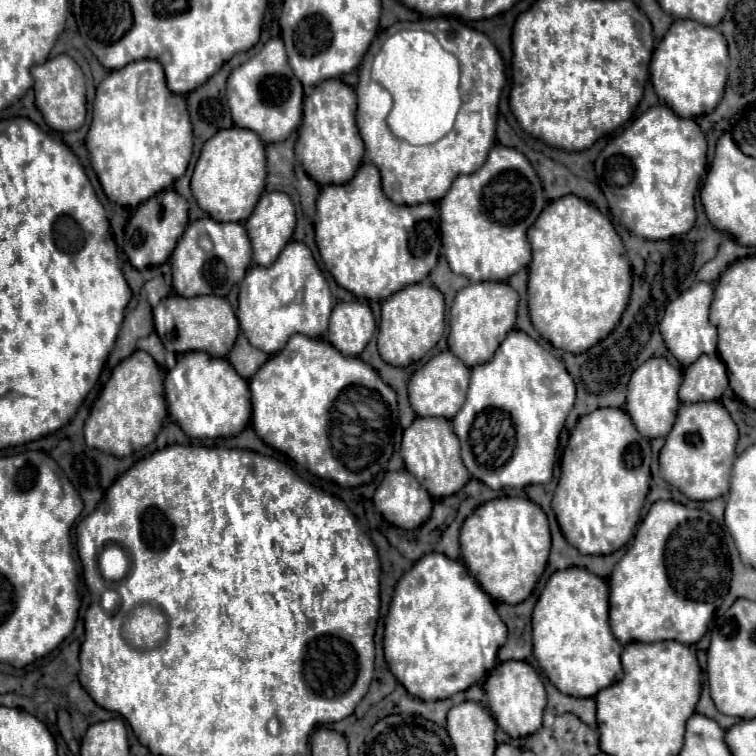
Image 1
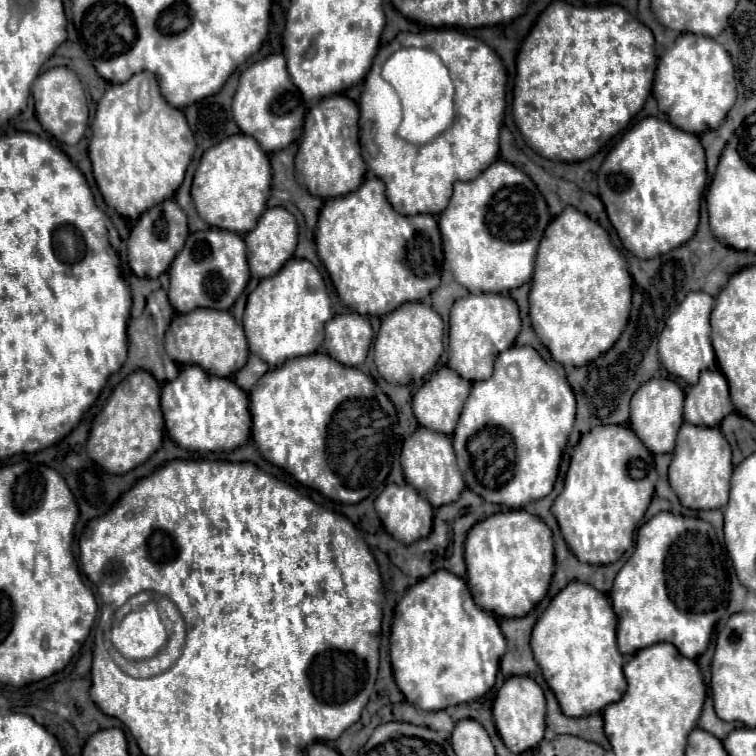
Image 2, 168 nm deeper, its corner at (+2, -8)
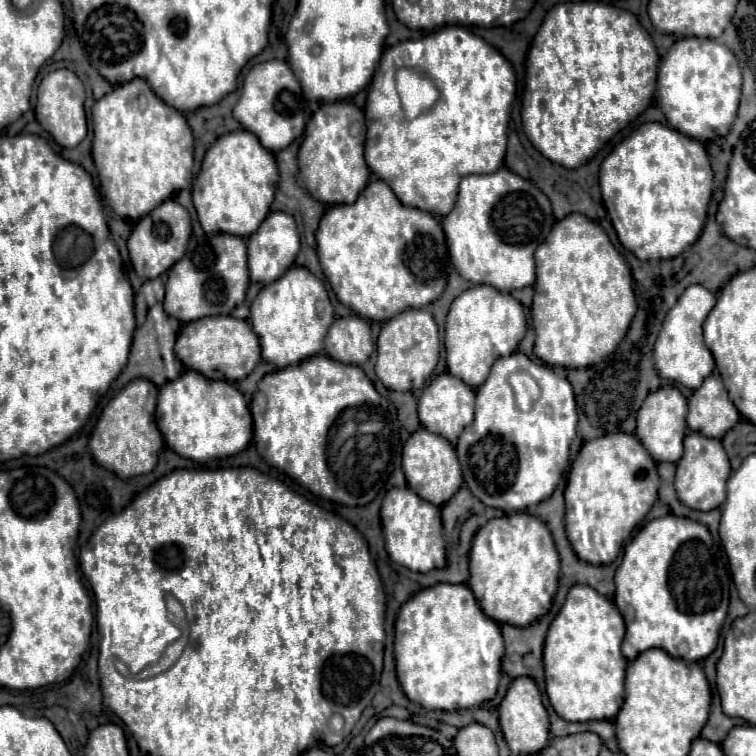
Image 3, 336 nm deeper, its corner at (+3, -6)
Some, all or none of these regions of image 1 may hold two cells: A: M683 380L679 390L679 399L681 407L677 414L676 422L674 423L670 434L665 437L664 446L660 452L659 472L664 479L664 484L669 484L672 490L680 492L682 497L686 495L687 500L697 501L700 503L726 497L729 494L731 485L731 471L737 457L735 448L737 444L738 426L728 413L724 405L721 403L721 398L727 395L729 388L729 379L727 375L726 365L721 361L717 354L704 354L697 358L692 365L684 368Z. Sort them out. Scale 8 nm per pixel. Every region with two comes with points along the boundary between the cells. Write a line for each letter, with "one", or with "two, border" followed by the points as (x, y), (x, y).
A: two, border (720, 400), (689, 401), (681, 404)

